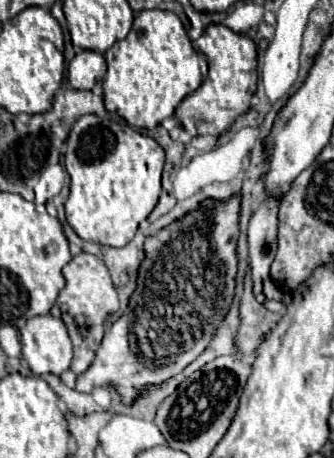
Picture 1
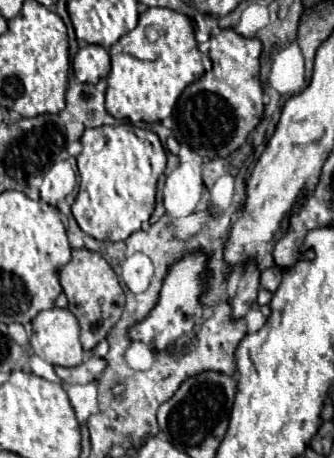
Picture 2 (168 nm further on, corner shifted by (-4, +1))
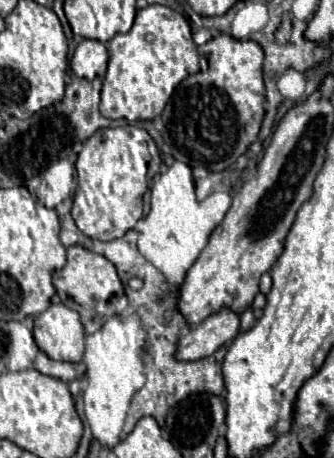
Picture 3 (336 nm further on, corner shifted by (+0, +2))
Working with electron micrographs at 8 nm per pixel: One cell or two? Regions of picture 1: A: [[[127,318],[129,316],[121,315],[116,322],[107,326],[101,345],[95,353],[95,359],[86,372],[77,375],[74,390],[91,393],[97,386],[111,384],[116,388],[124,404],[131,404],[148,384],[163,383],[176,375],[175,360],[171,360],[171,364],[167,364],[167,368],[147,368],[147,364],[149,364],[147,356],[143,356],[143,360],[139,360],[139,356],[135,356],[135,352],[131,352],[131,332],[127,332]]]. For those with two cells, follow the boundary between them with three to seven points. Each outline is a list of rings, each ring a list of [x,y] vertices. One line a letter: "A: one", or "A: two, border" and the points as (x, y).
A: one

